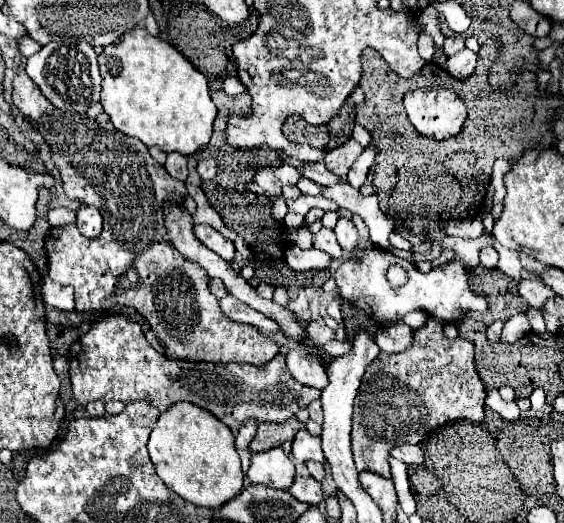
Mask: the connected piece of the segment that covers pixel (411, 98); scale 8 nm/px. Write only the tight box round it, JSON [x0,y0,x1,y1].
[404,88,466,140]

